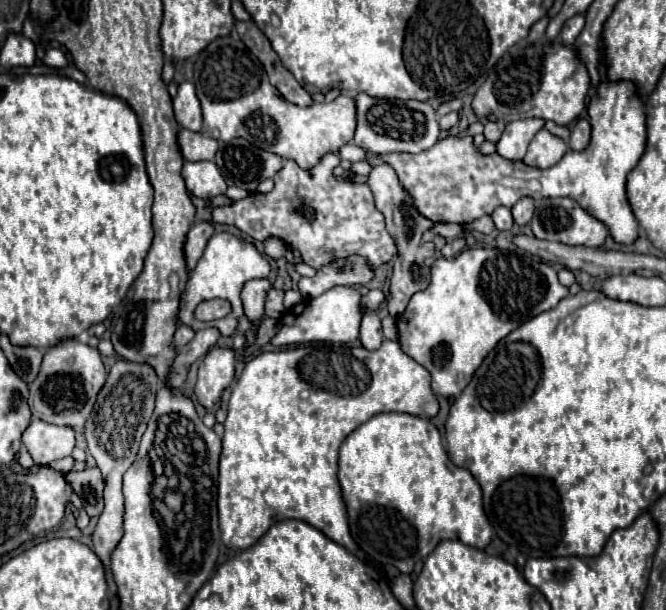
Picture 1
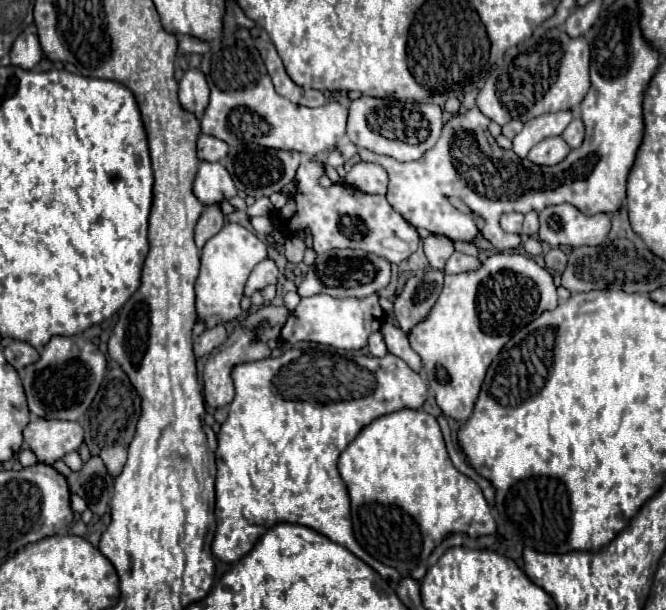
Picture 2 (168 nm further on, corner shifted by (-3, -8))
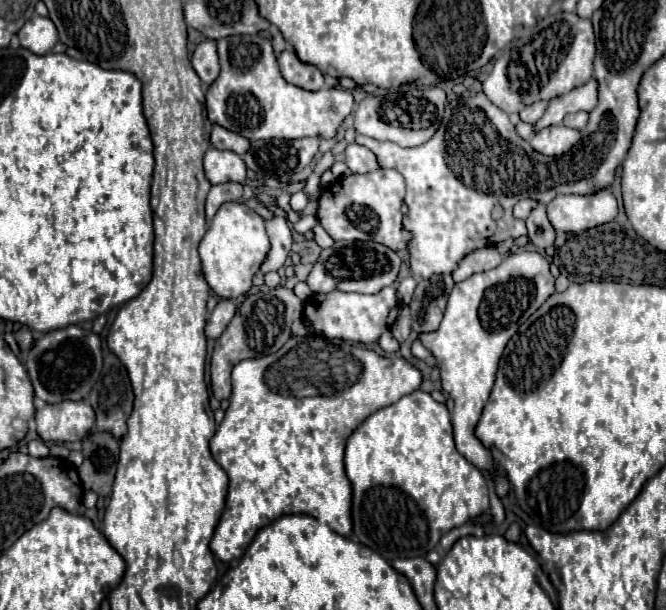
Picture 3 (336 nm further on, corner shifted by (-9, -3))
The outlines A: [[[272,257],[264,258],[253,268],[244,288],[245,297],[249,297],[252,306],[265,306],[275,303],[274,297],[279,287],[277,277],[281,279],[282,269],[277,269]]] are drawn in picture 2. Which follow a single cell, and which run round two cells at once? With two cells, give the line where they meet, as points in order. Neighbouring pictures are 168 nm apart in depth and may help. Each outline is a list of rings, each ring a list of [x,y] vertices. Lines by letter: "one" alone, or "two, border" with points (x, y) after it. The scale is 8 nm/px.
A: two, border (277, 287), (273, 284), (267, 285), (260, 290), (256, 290), (249, 297)

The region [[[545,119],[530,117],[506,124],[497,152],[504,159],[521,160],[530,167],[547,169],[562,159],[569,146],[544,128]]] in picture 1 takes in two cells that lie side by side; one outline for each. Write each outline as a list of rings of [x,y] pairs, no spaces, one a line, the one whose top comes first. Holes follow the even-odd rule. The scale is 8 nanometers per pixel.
[[[530,117],[518,119],[506,124],[500,140],[496,142],[497,152],[504,159],[522,160],[527,153],[528,144],[540,129],[544,128],[545,119]]]
[[[543,128],[530,141],[521,161],[530,167],[547,169],[556,165],[568,150],[569,146],[560,137]]]

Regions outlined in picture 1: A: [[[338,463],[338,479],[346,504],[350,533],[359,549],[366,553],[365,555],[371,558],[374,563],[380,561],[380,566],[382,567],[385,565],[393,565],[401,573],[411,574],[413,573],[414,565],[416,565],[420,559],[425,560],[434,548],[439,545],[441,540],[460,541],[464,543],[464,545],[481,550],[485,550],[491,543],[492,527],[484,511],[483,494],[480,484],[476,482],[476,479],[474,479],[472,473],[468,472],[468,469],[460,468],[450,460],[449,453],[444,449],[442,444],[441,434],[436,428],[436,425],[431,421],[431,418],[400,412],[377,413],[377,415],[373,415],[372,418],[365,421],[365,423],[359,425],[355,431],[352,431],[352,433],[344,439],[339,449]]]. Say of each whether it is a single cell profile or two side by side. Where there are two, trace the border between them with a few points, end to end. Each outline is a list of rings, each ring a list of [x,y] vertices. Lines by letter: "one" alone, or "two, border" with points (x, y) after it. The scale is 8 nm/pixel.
A: one

